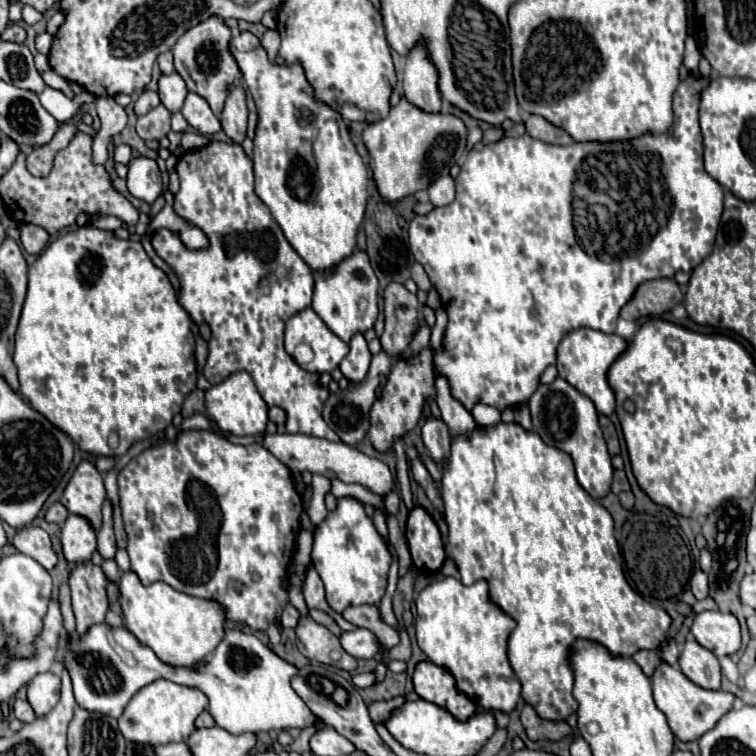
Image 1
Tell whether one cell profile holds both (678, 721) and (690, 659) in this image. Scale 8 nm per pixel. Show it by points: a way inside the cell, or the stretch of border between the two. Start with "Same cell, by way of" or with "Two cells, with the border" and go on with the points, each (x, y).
Two cells, with the border (677, 665), (683, 672), (683, 675), (686, 675), (699, 687), (712, 690), (721, 689)

